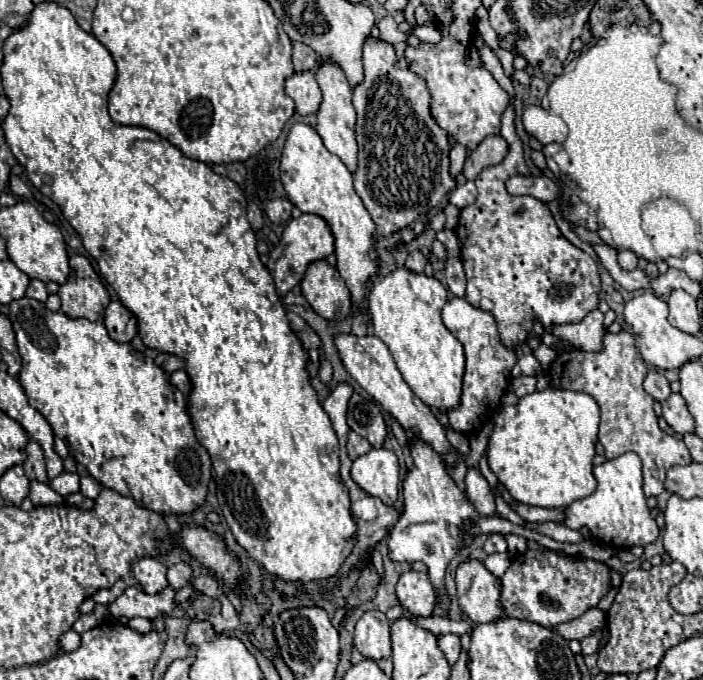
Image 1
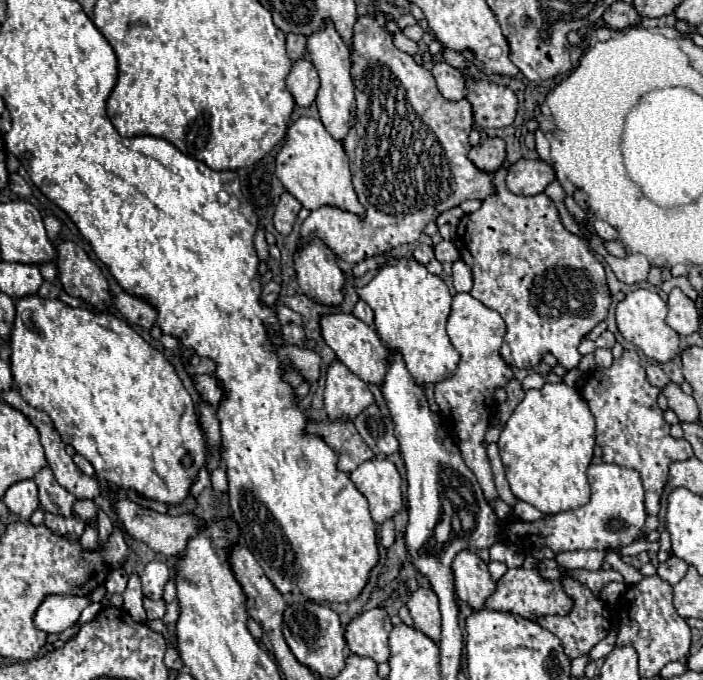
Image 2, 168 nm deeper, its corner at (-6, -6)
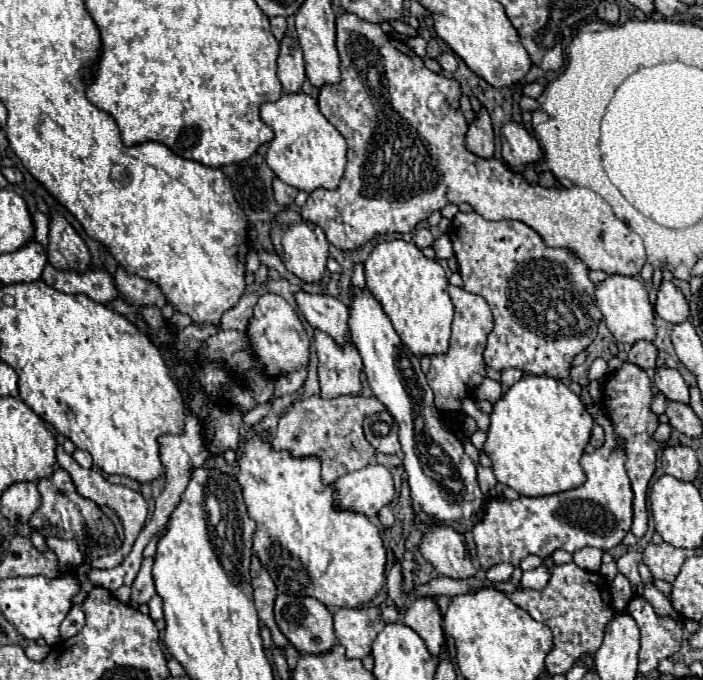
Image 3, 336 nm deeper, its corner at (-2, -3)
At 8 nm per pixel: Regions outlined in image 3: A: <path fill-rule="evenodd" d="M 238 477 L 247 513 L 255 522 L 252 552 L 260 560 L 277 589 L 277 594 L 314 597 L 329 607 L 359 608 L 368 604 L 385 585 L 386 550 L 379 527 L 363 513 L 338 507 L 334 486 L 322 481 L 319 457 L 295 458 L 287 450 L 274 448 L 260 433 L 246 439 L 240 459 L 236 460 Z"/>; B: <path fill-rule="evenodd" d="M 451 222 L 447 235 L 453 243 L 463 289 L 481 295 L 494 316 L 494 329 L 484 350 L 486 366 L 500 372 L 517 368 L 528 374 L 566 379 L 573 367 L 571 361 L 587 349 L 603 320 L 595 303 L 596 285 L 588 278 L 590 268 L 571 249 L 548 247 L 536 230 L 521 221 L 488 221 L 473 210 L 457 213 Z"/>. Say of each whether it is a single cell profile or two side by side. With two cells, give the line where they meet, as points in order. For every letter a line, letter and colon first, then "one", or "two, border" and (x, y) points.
A: one
B: one

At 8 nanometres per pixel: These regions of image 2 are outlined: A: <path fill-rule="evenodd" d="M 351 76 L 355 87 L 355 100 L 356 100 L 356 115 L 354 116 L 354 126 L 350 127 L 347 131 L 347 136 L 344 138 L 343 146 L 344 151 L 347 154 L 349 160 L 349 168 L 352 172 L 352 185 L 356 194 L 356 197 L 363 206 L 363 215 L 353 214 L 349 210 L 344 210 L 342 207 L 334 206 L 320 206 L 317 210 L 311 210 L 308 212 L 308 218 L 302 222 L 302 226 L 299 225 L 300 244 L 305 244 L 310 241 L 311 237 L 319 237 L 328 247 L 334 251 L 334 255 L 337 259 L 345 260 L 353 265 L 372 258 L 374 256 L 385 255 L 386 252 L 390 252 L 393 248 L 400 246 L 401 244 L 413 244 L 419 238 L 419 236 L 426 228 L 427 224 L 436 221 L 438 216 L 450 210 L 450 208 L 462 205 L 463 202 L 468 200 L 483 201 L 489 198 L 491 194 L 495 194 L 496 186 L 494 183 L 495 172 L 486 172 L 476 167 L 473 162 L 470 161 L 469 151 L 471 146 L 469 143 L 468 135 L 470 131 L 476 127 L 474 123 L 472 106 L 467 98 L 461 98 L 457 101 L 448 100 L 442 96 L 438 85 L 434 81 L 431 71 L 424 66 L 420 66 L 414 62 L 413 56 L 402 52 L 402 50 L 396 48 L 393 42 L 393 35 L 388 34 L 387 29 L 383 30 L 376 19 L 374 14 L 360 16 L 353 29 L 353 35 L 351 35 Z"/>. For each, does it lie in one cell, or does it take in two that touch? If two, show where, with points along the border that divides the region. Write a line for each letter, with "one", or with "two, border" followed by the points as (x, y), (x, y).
A: one

